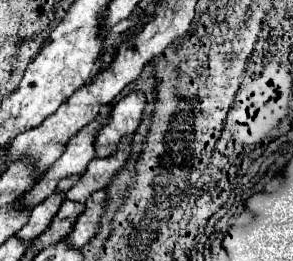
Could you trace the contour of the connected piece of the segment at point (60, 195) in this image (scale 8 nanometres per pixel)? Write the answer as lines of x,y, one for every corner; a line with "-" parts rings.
73,176
73,178
65,178
59,182
59,188
55,190
55,194
51,194
49,198
45,198
45,202
37,204
33,208
33,214
29,218
29,222
19,230
19,238
37,238
37,234
45,232
45,226
49,226
49,222
53,220
53,214
57,214
57,208
61,208
61,202
65,200
65,190
71,188
81,176

